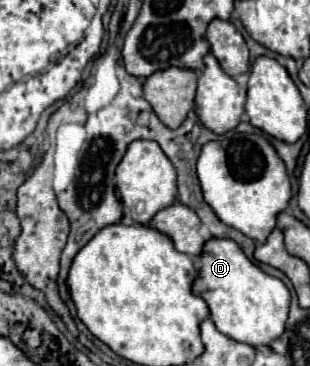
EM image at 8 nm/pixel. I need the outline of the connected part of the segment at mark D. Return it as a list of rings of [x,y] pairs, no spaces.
[[[228,238],[206,240],[198,256],[198,274],[192,282],[192,292],[204,298],[208,304],[214,326],[238,342],[268,346],[270,340],[284,332],[290,306],[288,288],[282,280],[268,276],[256,264],[252,264],[238,244]]]

